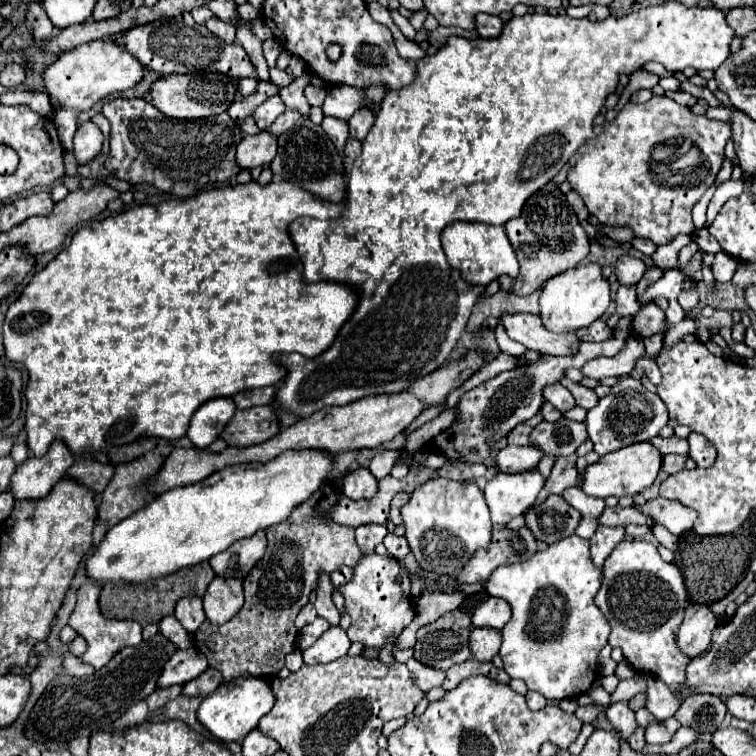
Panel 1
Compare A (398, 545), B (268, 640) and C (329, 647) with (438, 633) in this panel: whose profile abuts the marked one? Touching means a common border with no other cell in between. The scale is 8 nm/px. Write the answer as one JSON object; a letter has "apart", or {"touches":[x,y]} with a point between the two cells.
{"A":"apart","B":"apart","C":"apart"}

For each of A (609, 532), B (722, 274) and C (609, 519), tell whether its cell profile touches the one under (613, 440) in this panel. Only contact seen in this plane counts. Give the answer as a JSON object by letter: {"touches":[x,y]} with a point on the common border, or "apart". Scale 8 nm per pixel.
{"A":"apart","B":"apart","C":"apart"}

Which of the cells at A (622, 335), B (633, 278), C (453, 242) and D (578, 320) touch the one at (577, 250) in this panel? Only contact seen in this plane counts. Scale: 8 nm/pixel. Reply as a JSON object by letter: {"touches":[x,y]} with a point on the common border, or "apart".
{"A":"apart","B":"apart","C":{"touches":[514,254]},"D":{"touches":[561,272]}}

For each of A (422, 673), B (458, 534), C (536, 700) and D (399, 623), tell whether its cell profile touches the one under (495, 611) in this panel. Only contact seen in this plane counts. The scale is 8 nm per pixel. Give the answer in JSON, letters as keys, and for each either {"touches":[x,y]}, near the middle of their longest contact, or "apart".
{"A":"apart","B":"apart","C":"apart","D":"apart"}

